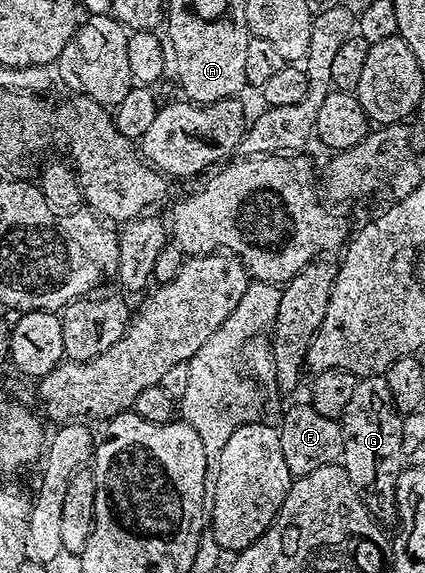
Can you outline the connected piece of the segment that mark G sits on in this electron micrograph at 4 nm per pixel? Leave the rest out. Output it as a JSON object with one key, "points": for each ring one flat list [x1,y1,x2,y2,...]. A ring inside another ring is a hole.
{"points":[[368,375,359,378,356,390,352,392,352,401,340,417,342,424,342,458,341,466,345,467,352,485,358,490,358,496,375,517,383,517,392,511,392,500,396,496,396,485,404,469,404,452,402,450,402,415,392,399,392,389,382,375]]}

